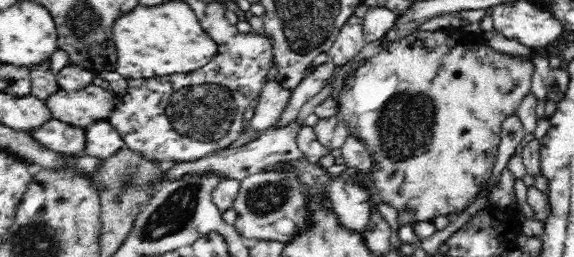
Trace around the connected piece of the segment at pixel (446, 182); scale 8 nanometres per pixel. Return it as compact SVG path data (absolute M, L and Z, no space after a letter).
M462 25L439 31L411 32L389 44L387 50L368 58L365 64L353 71L349 85L336 90L338 112L341 112L342 119L346 122L348 135L357 138L357 141L367 148L373 163L373 186L377 192L377 199L395 209L398 225L413 226L415 222L432 221L439 215L461 213L475 201L481 189L491 179L491 171L497 161L503 121L510 115L516 114L522 99L531 92L534 73L535 66L530 58L501 54L471 32L467 32Z

